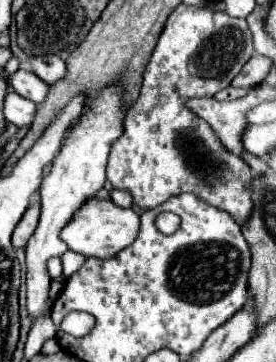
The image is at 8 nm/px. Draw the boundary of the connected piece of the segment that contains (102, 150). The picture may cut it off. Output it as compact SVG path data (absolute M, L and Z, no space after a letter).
M113 85L99 93L101 97L91 101L91 109L87 115L81 117L81 121L75 123L73 133L63 141L61 151L53 159L49 171L43 177L41 183L41 219L39 225L29 239L25 247L27 257L27 313L31 321L35 323L39 315L45 315L53 301L49 297L49 285L51 275L47 271L47 261L55 255L63 255L67 251L65 241L59 237L63 227L75 217L75 213L95 197L95 193L103 187L105 169L107 169L107 157L109 157L109 143L115 141L113 137L119 137L123 131L123 113L121 113L121 87Z

